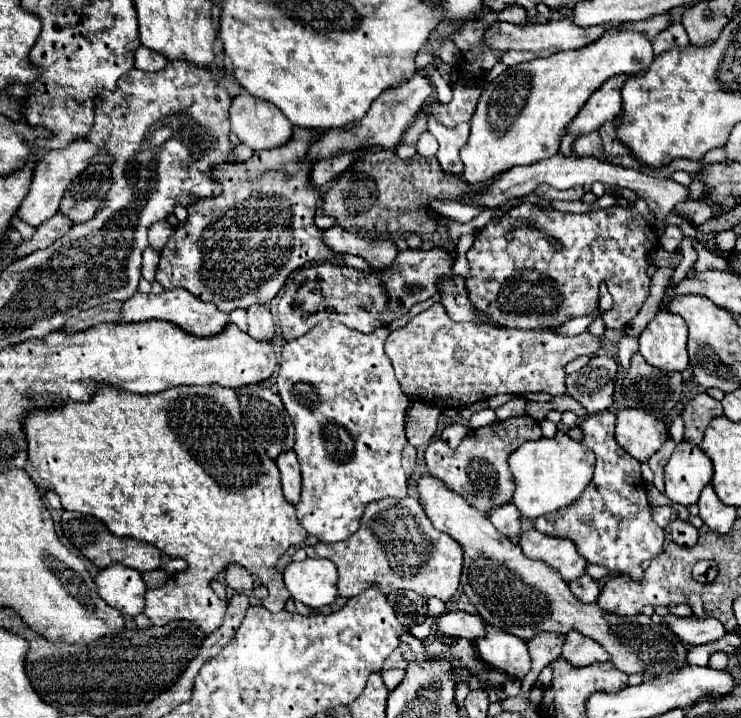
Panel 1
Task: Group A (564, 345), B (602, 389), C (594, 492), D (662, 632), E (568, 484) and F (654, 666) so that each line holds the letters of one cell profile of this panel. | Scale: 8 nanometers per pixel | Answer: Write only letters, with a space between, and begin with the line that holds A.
A
B
C
D F
E

